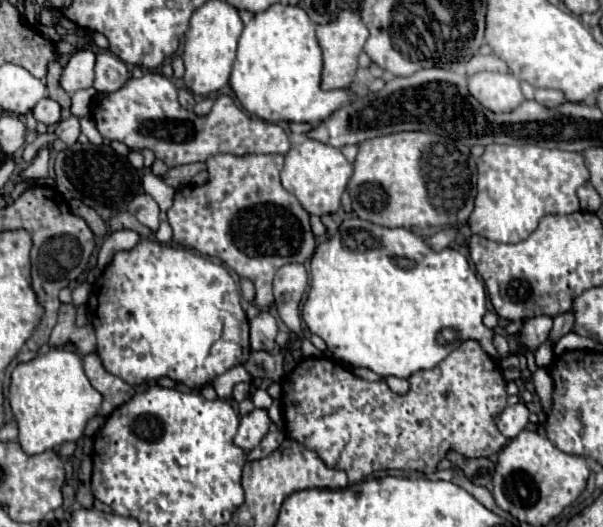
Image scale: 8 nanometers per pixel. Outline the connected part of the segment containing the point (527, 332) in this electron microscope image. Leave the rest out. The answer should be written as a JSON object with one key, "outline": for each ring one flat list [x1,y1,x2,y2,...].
{"outline":[[534,316,534,318,526,320,526,324,522,326,522,330,518,334,518,342,520,342,520,346,534,352,550,338,550,332,552,332,552,318]]}

